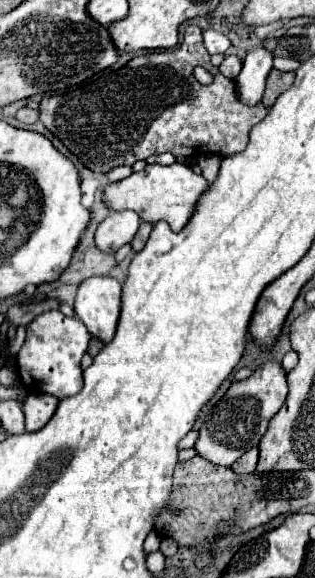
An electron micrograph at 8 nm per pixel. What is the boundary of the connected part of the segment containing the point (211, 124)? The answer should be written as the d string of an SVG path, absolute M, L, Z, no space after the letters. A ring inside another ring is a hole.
M187 26L183 34L183 44L175 50L135 56L123 68L107 72L97 80L85 82L63 96L45 96L39 104L39 120L45 124L45 128L93 172L109 172L115 166L133 166L137 160L145 160L153 154L163 152L171 152L173 156L195 156L197 150L205 154L231 156L245 150L249 130L265 116L267 108L263 104L241 104L235 94L233 80L225 78L219 68L209 62L209 52L203 46L199 26ZM195 66L203 66L207 72L213 74L213 82L209 86L203 86L195 80Z

